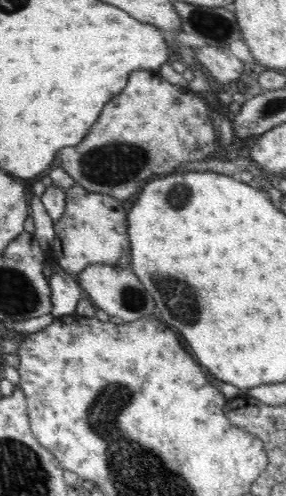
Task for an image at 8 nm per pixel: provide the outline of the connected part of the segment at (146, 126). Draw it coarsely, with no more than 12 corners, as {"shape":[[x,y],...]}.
{"shape":[[146,69],[58,162],[120,202],[218,149],[202,95]]}

